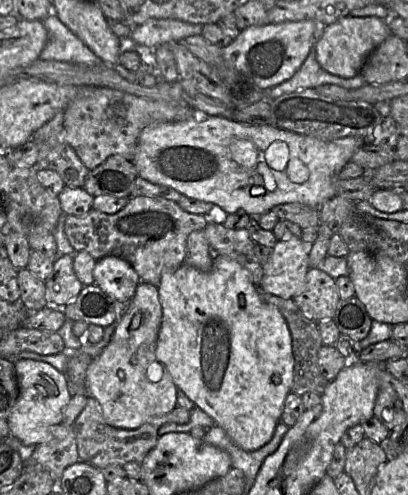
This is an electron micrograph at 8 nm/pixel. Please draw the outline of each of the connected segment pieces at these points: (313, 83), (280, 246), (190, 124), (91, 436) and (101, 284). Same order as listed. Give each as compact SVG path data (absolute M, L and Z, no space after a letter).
M314 45L301 67L291 78L271 89L265 90L265 99L272 100L283 94L307 88L315 88L324 84L333 84L349 90L359 89L367 85L360 74L353 78L341 78L325 71L316 59Z
M296 236L277 240L272 248L269 260L263 266L260 289L284 299L293 299L295 295L300 293L305 284L307 271L310 268L308 245L311 244L305 244L301 238Z
M198 116L179 122L152 123L144 128L131 161L137 175L149 182L218 205L227 214L244 210L250 217L258 217L274 206L286 203L301 203L319 210L335 196L339 172L364 144L358 137L323 141L270 125L243 124L222 116Z
M89 397L87 405L74 423L79 462L88 463L98 469L113 465L123 466L129 462L139 462L141 464L155 447L159 438L158 430L164 423L184 424L189 419L190 411L177 406L167 414L152 417L137 429L116 428L105 422L99 402Z
M115 256L98 259L93 276L94 284L116 301L131 300L142 282L127 261Z

